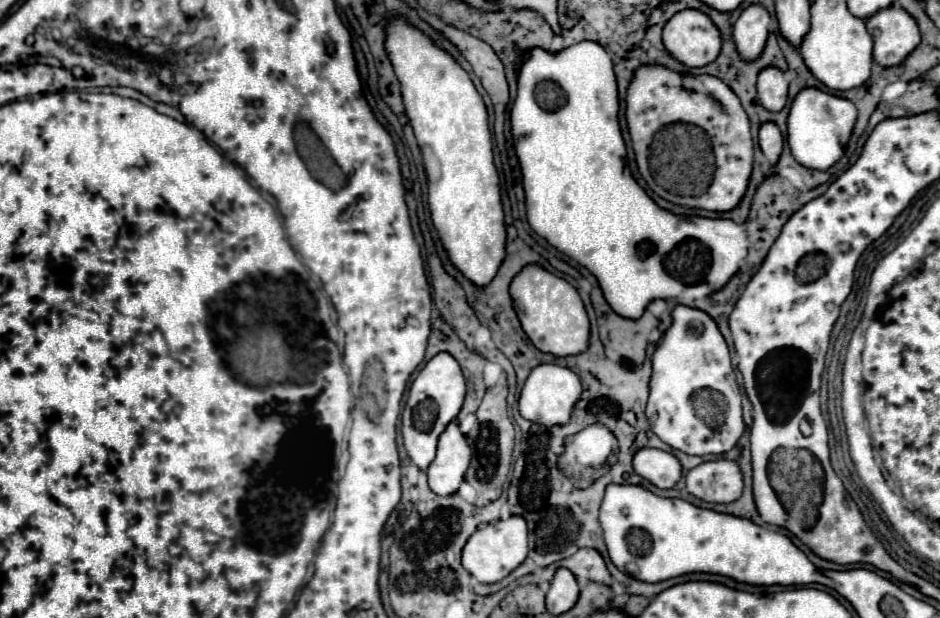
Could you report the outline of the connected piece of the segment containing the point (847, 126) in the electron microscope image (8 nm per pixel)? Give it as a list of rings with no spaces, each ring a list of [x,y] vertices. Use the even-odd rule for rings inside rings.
[[[803,88],[795,96],[787,116],[787,140],[791,146],[791,154],[805,168],[827,170],[843,156],[843,146],[853,132],[855,120],[857,108],[851,100],[821,92],[819,88]]]

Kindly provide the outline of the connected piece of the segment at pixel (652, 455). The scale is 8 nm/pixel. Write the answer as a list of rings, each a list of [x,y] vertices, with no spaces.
[[[641,448],[633,458],[633,468],[657,488],[673,488],[683,474],[681,462],[673,454],[657,448]]]

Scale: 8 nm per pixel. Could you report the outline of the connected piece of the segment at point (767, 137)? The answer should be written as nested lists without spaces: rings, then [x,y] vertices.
[[[775,122],[761,124],[759,146],[761,146],[763,154],[767,156],[769,164],[775,164],[779,160],[779,154],[781,154],[781,148],[783,148],[783,136],[781,136],[781,130]]]

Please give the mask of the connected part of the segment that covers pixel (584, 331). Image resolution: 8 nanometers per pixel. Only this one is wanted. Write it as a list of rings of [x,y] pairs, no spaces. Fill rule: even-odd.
[[[527,264],[519,274],[513,276],[509,294],[513,298],[513,308],[519,316],[519,322],[535,348],[553,356],[579,354],[587,348],[589,318],[577,290],[567,280],[551,274],[537,264]]]

